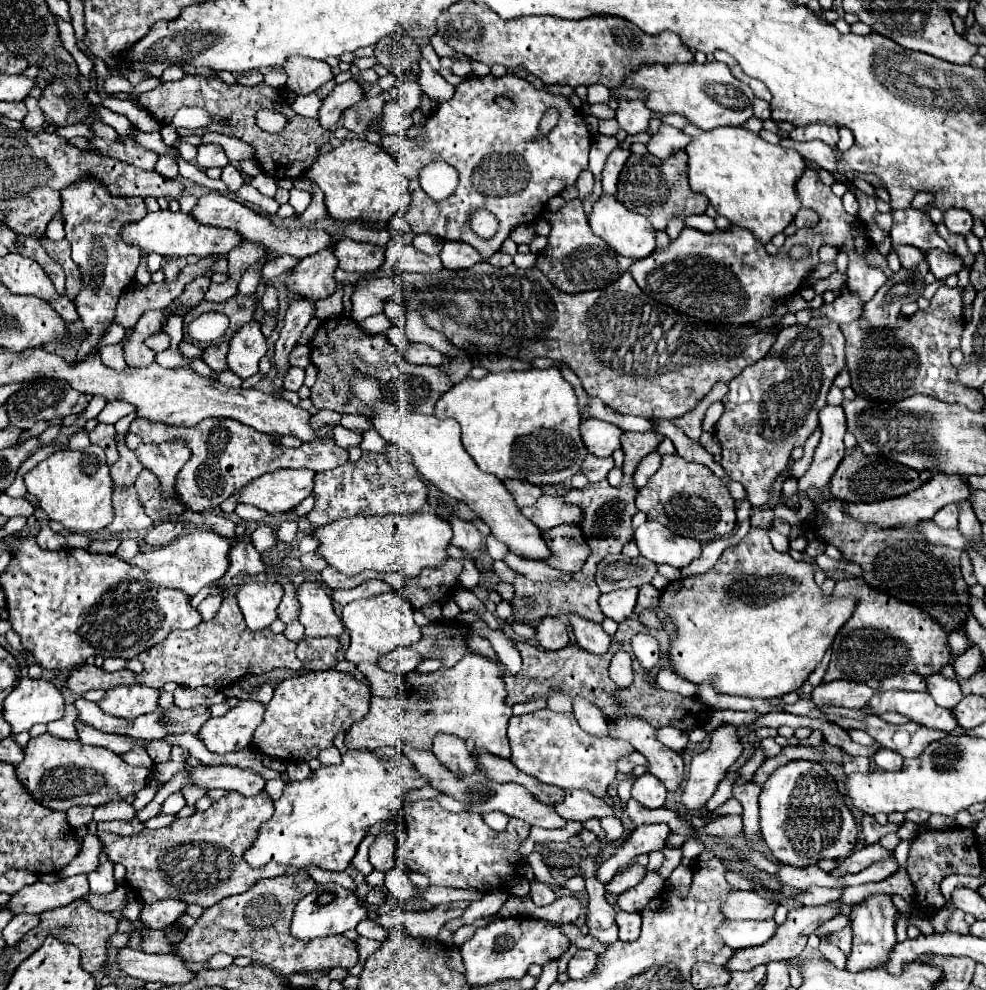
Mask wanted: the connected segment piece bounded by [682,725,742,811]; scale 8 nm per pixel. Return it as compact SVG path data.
M720 725L714 733L712 733L712 743L706 751L698 753L692 757L692 763L690 763L690 771L688 771L688 781L686 781L686 787L682 791L682 805L688 809L688 811L700 811L706 801L714 795L718 783L726 777L726 771L730 769L730 765L738 759L738 755L742 753L742 745L738 743L736 739L736 729L734 725Z

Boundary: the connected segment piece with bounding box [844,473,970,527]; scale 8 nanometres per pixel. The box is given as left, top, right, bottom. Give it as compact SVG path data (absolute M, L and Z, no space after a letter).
M936 473L932 481L922 485L920 489L906 493L896 499L886 499L886 501L876 501L876 503L848 503L844 505L844 511L850 513L852 517L864 521L864 523L878 523L880 527L888 525L904 525L904 523L916 523L920 519L932 519L938 509L942 509L948 503L958 503L970 497L970 487L968 483L958 477L958 475L946 475L946 473Z

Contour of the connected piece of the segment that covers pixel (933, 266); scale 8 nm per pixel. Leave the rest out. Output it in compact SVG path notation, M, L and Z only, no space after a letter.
M940 249L926 251L926 261L928 261L930 273L936 279L946 279L948 275L956 273L962 267L962 259L960 257L952 257L950 253L944 253Z

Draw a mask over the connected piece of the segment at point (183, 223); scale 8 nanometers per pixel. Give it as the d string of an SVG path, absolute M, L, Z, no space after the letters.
M156 211L148 213L140 221L132 221L122 229L122 239L128 245L138 245L142 253L158 253L160 257L208 257L208 255L226 255L232 247L236 247L242 237L232 229L218 229L212 225L202 225L194 221L192 215L186 213L172 213L172 211Z

